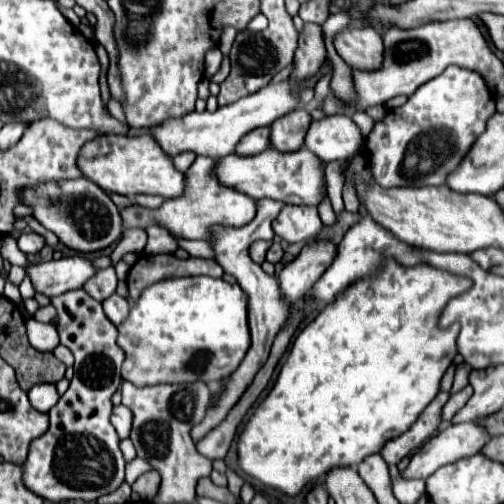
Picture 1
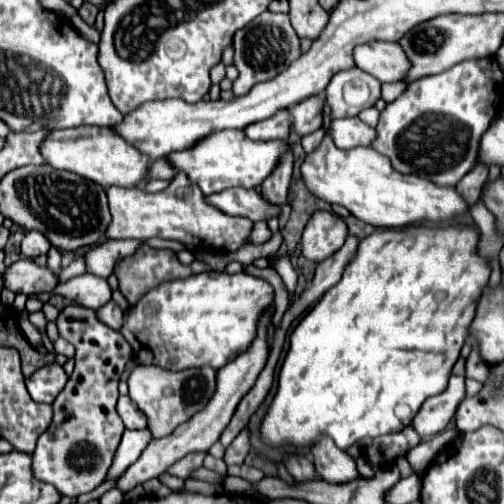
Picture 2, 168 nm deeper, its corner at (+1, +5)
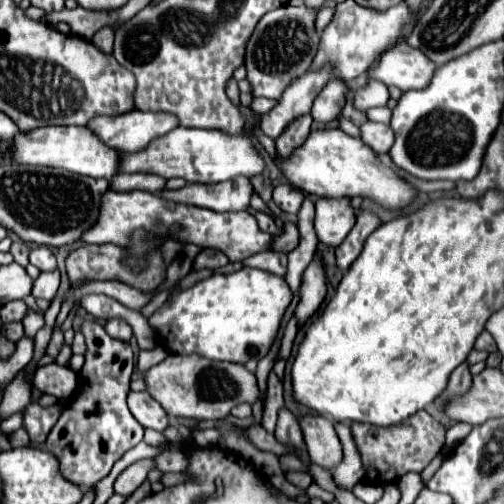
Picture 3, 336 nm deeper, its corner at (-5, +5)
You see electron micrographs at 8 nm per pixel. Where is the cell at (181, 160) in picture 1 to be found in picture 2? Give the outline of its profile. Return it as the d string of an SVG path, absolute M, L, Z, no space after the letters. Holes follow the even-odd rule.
M157 159L157 161L149 163L147 181L151 181L151 179L167 179L167 181L171 181L173 175L175 175L175 169L165 159Z

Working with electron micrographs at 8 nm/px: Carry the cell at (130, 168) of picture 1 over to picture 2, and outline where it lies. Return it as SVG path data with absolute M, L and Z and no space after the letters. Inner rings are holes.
M73 127L73 129L55 129L49 131L39 147L47 165L63 171L77 173L89 181L97 181L101 187L135 187L145 181L149 167L149 157L139 153L133 145L125 143L109 127Z

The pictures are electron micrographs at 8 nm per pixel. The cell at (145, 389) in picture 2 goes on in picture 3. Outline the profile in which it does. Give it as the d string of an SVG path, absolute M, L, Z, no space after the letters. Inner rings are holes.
M169 355L153 365L145 375L147 393L161 403L165 413L175 419L223 419L239 403L255 403L259 397L255 375L239 363L209 361L205 357Z

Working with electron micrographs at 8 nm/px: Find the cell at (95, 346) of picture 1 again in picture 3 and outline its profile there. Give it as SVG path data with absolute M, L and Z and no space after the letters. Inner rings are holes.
M83 321L81 329L79 329L85 337L85 365L79 371L79 383L75 393L71 395L71 399L67 401L59 421L55 423L55 427L51 429L47 441L45 441L45 449L59 461L59 473L71 481L73 485L79 487L93 487L97 481L101 481L113 467L113 463L123 457L125 451L133 449L141 439L143 439L143 427L135 421L135 417L129 413L127 409L127 393L129 393L129 381L131 381L131 373L133 373L133 351L129 347L129 343L113 339L107 335L107 331L103 329L101 323L97 321Z

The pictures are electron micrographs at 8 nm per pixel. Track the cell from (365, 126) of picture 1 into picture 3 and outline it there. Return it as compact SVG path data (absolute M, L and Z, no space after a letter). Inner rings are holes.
M381 107L381 109L369 109L369 111L367 111L367 119L369 119L369 121L389 123L389 119L391 119L391 109L387 109L387 107Z

